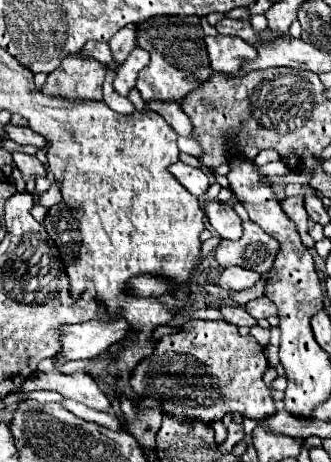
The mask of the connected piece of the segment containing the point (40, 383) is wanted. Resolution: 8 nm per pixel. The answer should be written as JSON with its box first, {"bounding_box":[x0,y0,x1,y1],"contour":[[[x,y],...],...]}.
{"bounding_box":[21,371,111,411],"contour":[[[59,371],[35,373],[35,377],[31,377],[23,383],[21,393],[39,391],[39,389],[57,391],[67,399],[75,399],[75,401],[85,403],[87,407],[95,407],[99,411],[111,411],[109,399],[101,393],[95,379],[91,379],[85,371],[77,371],[71,375],[65,375]]]}

